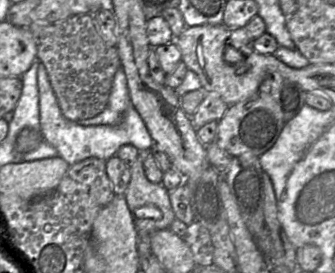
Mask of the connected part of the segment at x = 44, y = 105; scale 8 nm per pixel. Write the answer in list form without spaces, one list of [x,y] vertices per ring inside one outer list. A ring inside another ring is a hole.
[[[42,63],[38,68],[37,80],[40,129],[44,141],[35,150],[23,154],[21,159],[16,163],[31,162],[60,156],[71,166],[90,157],[108,160],[115,156],[118,149],[123,145],[133,145],[139,151],[151,150],[154,141],[133,105],[129,106],[124,113],[124,117],[116,125],[81,126],[77,122],[72,122],[62,115],[57,97]]]

